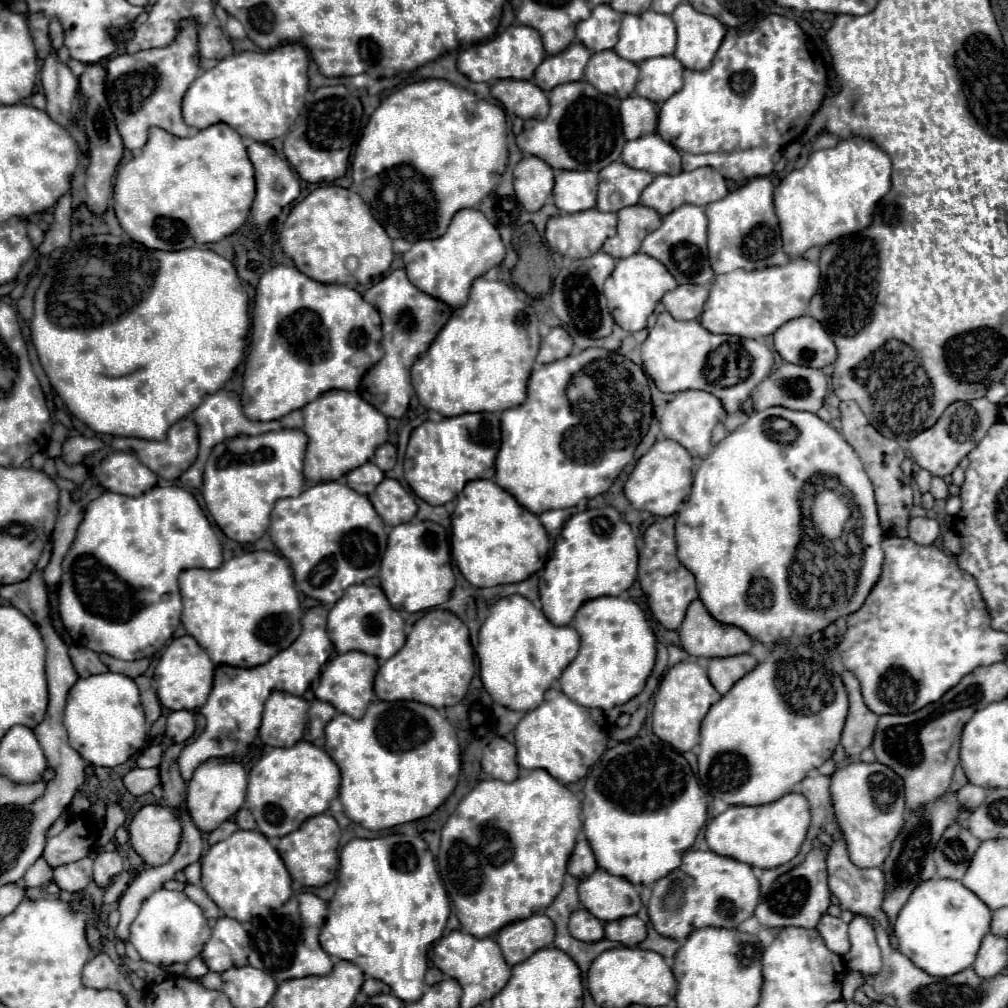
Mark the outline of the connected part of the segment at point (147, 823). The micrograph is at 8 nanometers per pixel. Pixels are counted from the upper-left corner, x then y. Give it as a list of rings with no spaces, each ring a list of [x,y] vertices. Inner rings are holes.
[[[152,804],[138,810],[128,826],[128,832],[132,848],[138,856],[148,866],[162,866],[174,856],[182,826],[174,810]]]

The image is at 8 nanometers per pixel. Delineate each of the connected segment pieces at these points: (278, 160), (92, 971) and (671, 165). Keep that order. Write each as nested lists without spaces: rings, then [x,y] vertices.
[[[254,142],[248,148],[248,154],[250,154],[250,160],[252,160],[254,168],[256,168],[256,198],[254,198],[250,216],[252,216],[252,222],[256,224],[256,228],[262,230],[268,222],[272,222],[282,212],[282,208],[286,204],[294,202],[298,198],[300,182],[298,182],[296,172],[290,168],[290,164],[270,144]]]
[[[98,952],[86,966],[84,966],[84,976],[82,976],[84,984],[90,988],[114,988],[120,990],[124,996],[128,996],[130,1002],[134,1002],[134,988],[130,986],[124,966],[114,960],[110,954],[106,952]]]
[[[648,134],[626,142],[622,150],[622,162],[630,168],[644,168],[652,174],[678,174],[680,154],[672,144],[664,142],[658,134]]]

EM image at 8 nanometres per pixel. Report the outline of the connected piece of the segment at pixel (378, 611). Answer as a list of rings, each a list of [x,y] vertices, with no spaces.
[[[352,584],[352,588],[348,588],[348,592],[344,592],[344,596],[332,606],[332,610],[328,612],[328,636],[340,654],[358,650],[372,654],[378,660],[392,658],[406,640],[404,620],[400,612],[396,612],[388,604],[382,588],[366,584]]]

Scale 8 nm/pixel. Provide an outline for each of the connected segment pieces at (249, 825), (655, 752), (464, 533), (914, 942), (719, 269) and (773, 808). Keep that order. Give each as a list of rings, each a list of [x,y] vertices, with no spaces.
[[[240,808],[240,812],[236,812],[236,824],[242,830],[256,830],[256,822],[252,820],[252,814],[246,808]]]
[[[642,738],[620,742],[616,748],[604,752],[602,760],[592,766],[584,784],[584,834],[596,854],[596,862],[606,872],[622,876],[632,884],[652,884],[676,870],[682,852],[694,844],[696,834],[706,822],[706,798],[684,756],[664,742],[650,744],[656,748],[644,752]]]
[[[472,480],[464,486],[464,490],[456,496],[456,508],[451,513],[451,554],[455,564],[458,564],[464,578],[478,588],[496,586],[496,584],[512,584],[522,582],[540,568],[544,568],[548,560],[550,540],[540,524],[538,516],[528,512],[524,506],[516,502],[516,498],[500,488],[494,480]]]
[[[930,878],[910,894],[894,922],[898,950],[930,976],[952,976],[970,968],[976,960],[982,938],[990,932],[992,910],[958,880]]]
[[[760,176],[748,180],[744,186],[730,192],[724,200],[706,204],[708,218],[708,258],[716,274],[726,274],[738,268],[762,270],[768,266],[782,266],[790,256],[782,250],[780,228],[772,204],[774,184]]]
[[[786,794],[772,804],[762,804],[756,808],[732,808],[716,816],[706,828],[706,842],[710,850],[734,860],[746,862],[756,868],[776,868],[790,862],[800,844],[806,838],[810,826],[810,806],[802,794]]]

